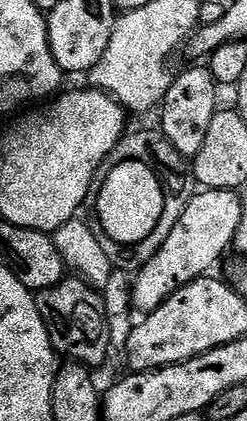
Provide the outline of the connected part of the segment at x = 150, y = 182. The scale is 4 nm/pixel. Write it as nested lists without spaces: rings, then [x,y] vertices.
[[[140,161],[121,163],[100,183],[99,188],[95,215],[107,236],[126,248],[136,247],[138,242],[147,239],[163,216],[166,197],[166,187],[154,167]]]

